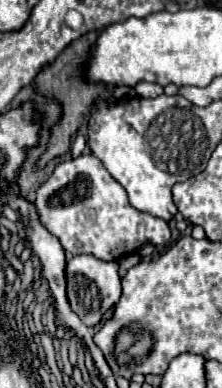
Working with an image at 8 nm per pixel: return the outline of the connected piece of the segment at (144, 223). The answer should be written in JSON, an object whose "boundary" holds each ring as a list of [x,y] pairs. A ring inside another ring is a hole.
{"boundary":[[[81,154],[75,160],[61,162],[49,180],[37,190],[35,204],[39,208],[41,222],[61,240],[63,248],[71,256],[91,254],[99,260],[111,262],[135,254],[143,244],[165,246],[171,240],[169,224],[161,218],[135,210],[127,200],[125,188],[93,154]]]}

